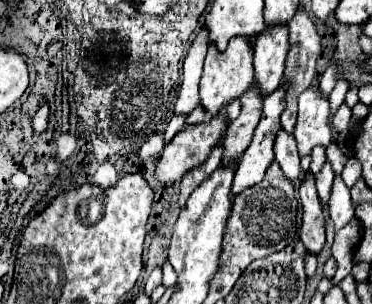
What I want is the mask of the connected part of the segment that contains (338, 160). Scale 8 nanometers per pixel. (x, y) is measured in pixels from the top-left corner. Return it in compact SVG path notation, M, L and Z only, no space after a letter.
M331 130L332 132L332 142L326 147L326 157L327 160L331 163L335 176L338 176L342 173L345 164L347 163L348 157L342 152L337 143L338 131Z

